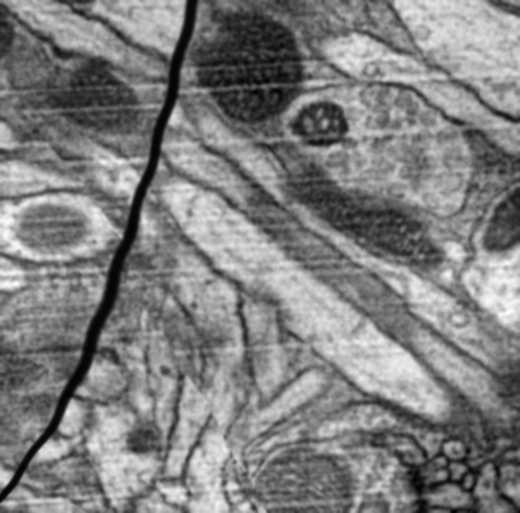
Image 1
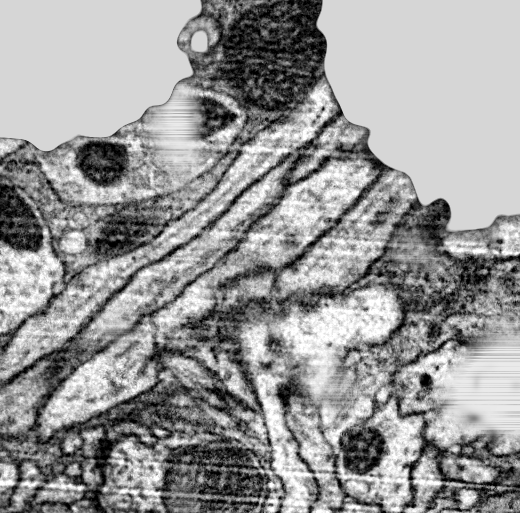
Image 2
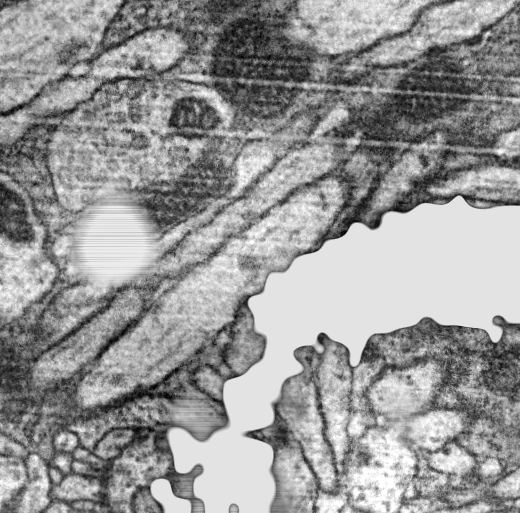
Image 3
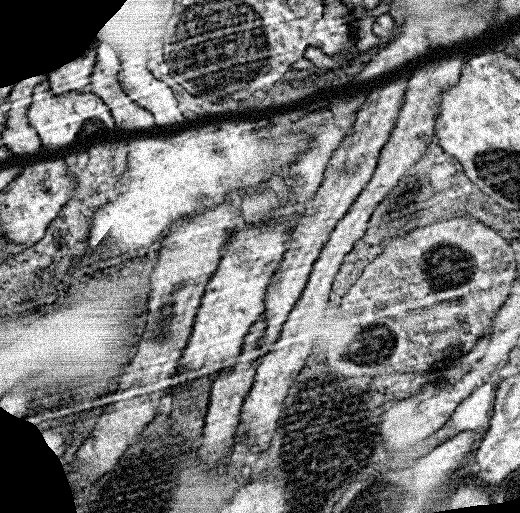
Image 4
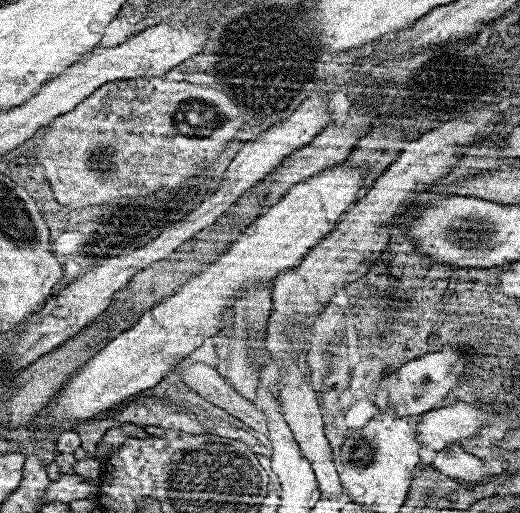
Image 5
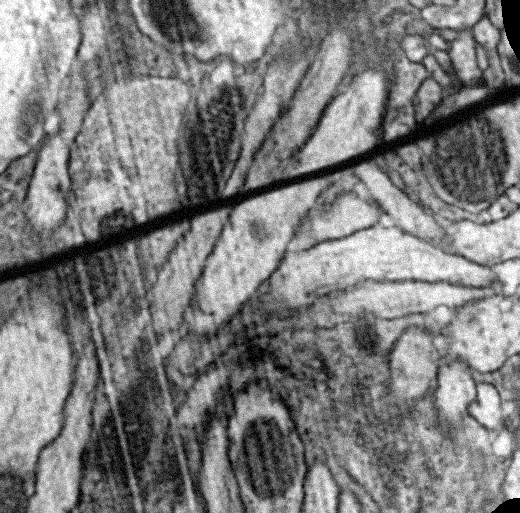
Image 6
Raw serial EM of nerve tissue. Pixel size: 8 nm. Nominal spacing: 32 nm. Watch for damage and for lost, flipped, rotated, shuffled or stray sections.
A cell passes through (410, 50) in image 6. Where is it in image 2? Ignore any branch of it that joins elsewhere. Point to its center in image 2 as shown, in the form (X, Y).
(73, 444)

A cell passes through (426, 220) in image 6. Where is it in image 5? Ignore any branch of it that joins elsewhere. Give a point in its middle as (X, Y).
(206, 381)

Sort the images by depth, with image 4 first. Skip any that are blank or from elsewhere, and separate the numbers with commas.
4, 2, 5, 1, 3, 6

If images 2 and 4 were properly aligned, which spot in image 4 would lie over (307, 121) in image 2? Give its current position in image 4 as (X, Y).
(270, 381)

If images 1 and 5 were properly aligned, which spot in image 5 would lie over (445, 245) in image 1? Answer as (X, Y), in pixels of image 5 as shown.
(73, 238)

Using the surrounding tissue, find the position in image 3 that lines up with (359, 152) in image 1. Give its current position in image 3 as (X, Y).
(158, 146)

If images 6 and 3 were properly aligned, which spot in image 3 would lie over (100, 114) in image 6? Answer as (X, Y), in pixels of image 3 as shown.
(79, 119)

